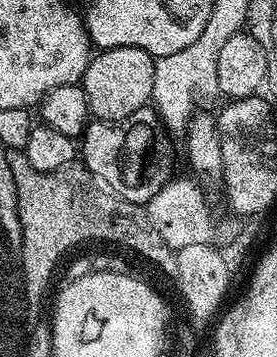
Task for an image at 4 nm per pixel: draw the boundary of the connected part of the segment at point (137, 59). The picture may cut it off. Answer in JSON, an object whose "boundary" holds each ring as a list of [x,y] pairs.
{"boundary":[[[141,47],[98,50],[85,67],[85,75],[81,82],[92,118],[120,121],[133,115],[133,111],[148,108],[152,104],[155,62],[156,58],[151,57],[149,51],[141,51]]]}

